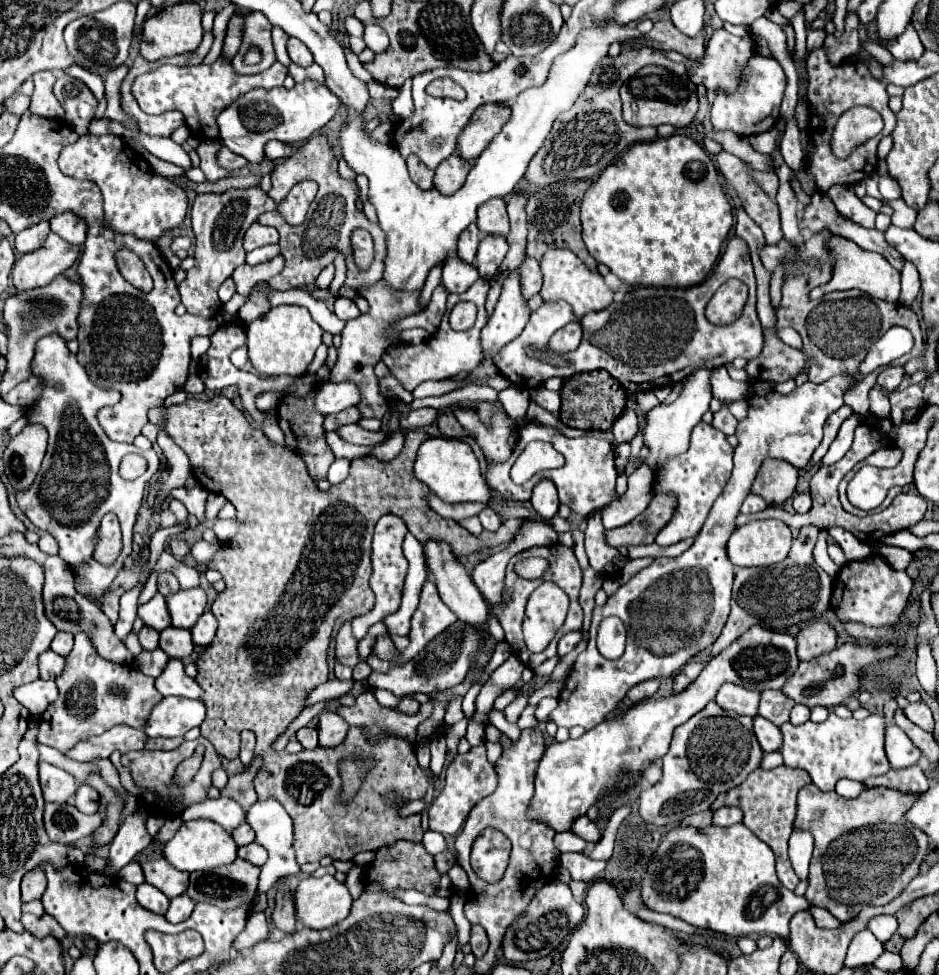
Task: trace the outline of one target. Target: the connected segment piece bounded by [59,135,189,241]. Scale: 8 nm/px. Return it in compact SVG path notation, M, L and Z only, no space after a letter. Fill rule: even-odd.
M87 135L87 137L81 137L77 143L67 145L59 155L59 169L73 179L87 179L87 181L93 181L93 183L99 185L103 199L105 199L105 221L111 229L115 229L119 233L133 233L141 239L157 241L163 231L177 229L181 225L181 221L185 219L185 213L187 213L187 207L189 207L185 191L177 183L169 181L167 177L157 175L149 167L149 163L141 157L141 153L137 155L117 135L99 135L99 137Z

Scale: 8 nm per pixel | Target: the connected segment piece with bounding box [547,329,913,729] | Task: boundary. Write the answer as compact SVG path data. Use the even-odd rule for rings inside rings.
M889 329L885 331L867 351L865 359L859 363L859 375L835 375L825 383L803 383L795 387L789 395L779 395L769 391L765 397L749 399L749 415L737 425L739 447L735 449L735 469L725 485L719 499L713 503L703 529L695 537L693 545L681 553L679 557L667 559L659 557L649 567L641 569L631 581L619 587L619 591L607 599L603 607L595 607L593 621L589 629L587 649L577 657L569 677L575 685L565 685L565 691L559 695L559 705L549 713L547 721L553 721L557 727L575 727L581 725L585 729L593 729L617 707L617 703L627 695L627 691L647 679L669 677L679 671L691 657L713 645L719 637L727 617L729 617L729 601L731 601L731 585L735 577L735 567L727 557L727 541L735 531L735 519L739 515L741 503L751 493L753 479L767 457L783 459L799 469L795 495L809 491L809 481L817 467L805 467L811 463L811 455L823 437L823 423L829 413L837 411L845 405L845 393L865 375L887 367L891 361L907 355L911 351L913 337L907 329ZM617 615L627 625L627 649L621 659L609 661L605 659L595 645L597 627L601 619ZM643 643L661 643L661 653L653 651L651 645Z

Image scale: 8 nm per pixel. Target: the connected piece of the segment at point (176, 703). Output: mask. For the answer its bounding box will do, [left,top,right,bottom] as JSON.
[143,697,205,737]

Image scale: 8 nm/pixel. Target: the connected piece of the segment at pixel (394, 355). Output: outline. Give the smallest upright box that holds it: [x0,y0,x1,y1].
[381,279,489,391]

